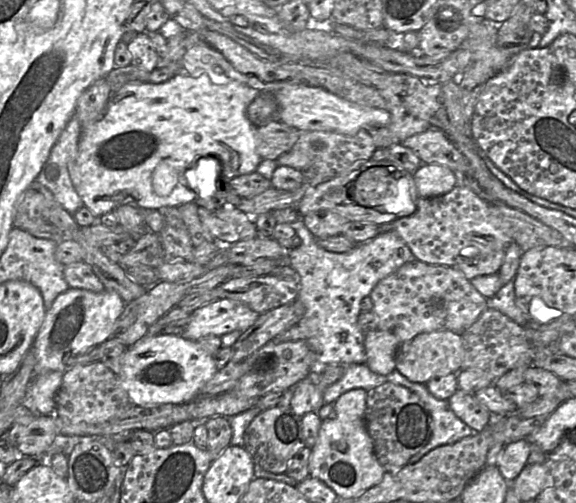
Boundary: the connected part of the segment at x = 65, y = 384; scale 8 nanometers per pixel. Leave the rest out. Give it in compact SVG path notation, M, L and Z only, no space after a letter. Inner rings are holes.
M95 361L77 364L64 371L62 384L56 395L55 415L73 424L95 424L109 421L132 405L135 404L131 402L118 376L104 363Z

